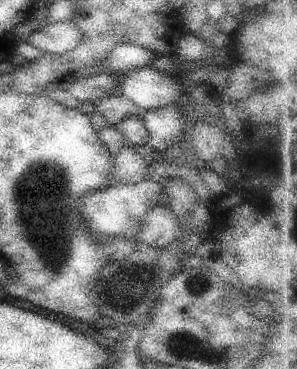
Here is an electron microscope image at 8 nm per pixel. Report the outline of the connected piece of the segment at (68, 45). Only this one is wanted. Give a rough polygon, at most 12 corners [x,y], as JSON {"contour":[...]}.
{"contour":[[70,21],[32,29],[28,43],[50,55],[72,52],[83,33]]}

